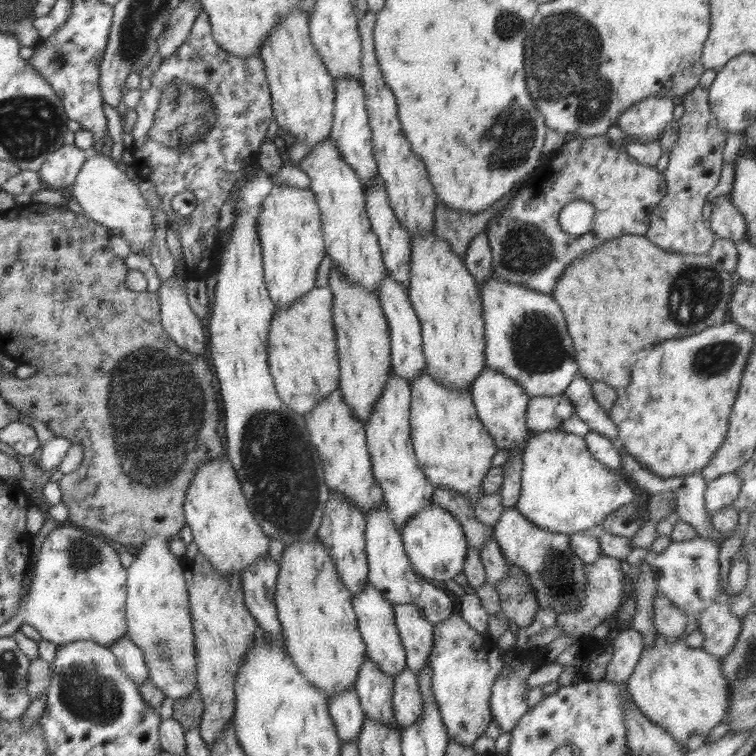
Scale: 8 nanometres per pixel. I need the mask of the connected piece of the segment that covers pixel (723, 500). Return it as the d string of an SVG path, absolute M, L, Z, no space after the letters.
M736 472L722 475L708 482L704 494L708 520L712 520L716 511L732 504L736 496L740 494L740 488L742 488L742 480Z

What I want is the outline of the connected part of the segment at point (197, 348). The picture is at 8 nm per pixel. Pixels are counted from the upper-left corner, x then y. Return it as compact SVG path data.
M176 275L161 282L157 292L161 326L177 346L203 356L207 344L204 328L189 306L186 283L187 279Z

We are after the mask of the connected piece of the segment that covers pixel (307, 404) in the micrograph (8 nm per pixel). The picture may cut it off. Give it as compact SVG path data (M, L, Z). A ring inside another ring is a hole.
M312 287L310 291L304 293L304 295L296 298L292 301L287 308L276 309L273 313L270 327L267 335L267 352L268 352L268 367L270 372L270 377L272 378L274 388L276 388L277 395L284 404L288 404L296 414L304 416L304 413L314 409L316 404L320 403L322 399L328 397L336 387L339 387L339 360L338 354L336 353L336 336L334 333L334 327L332 323L332 306L334 302L334 296L330 287Z

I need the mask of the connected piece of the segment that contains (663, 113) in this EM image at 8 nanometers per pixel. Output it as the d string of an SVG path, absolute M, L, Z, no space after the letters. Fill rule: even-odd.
M646 97L620 114L615 124L640 143L658 141L674 118L672 98Z

